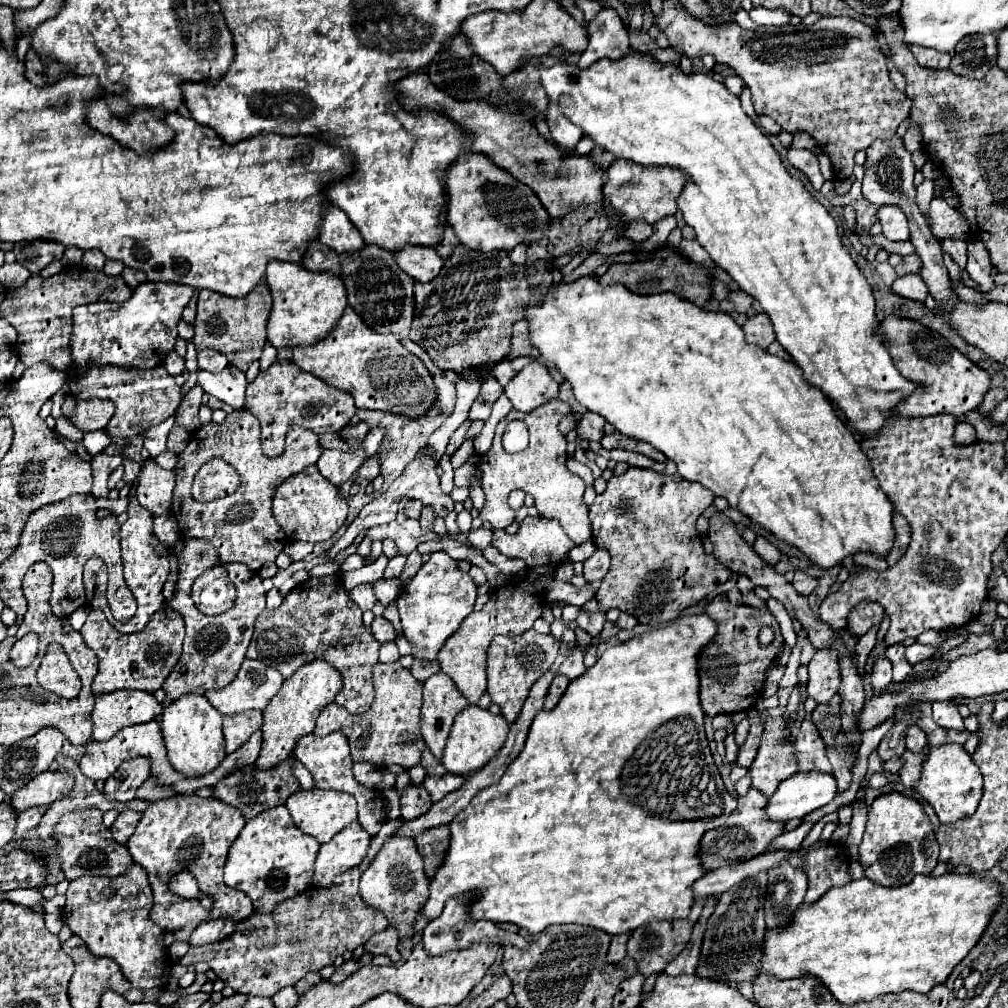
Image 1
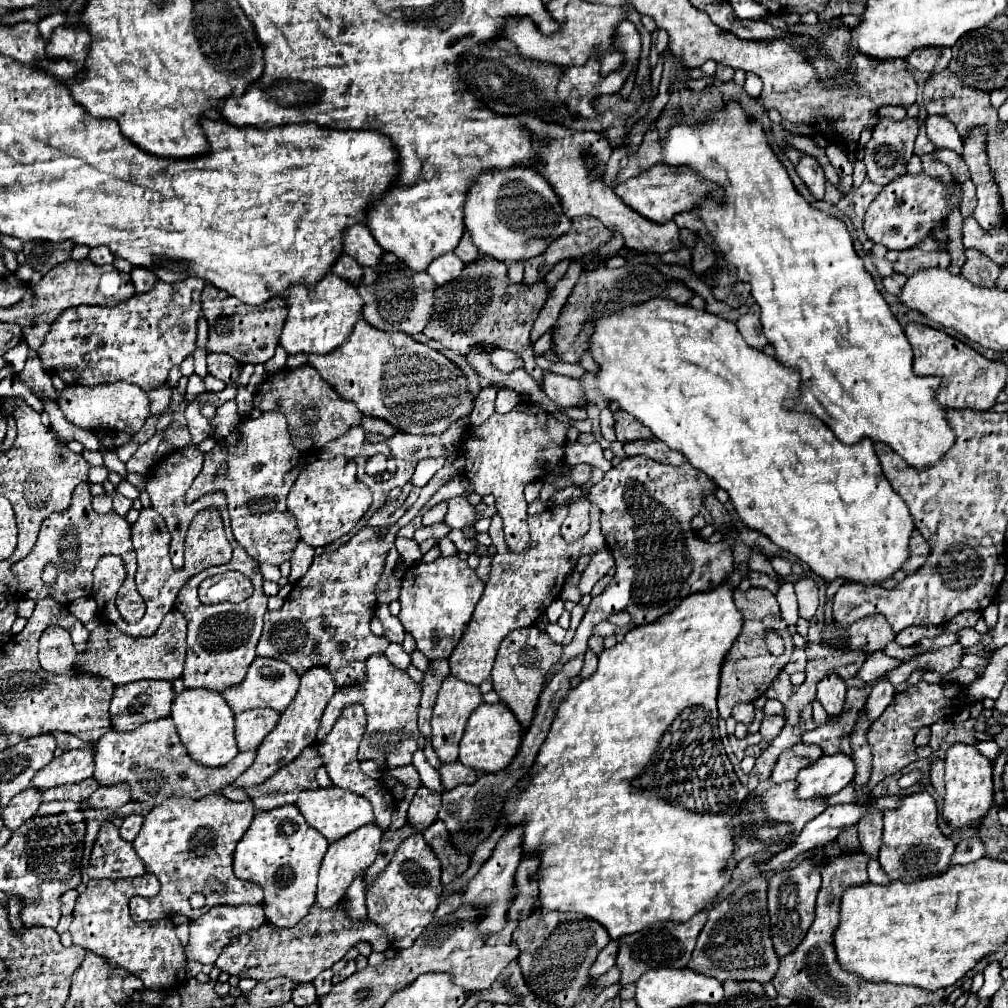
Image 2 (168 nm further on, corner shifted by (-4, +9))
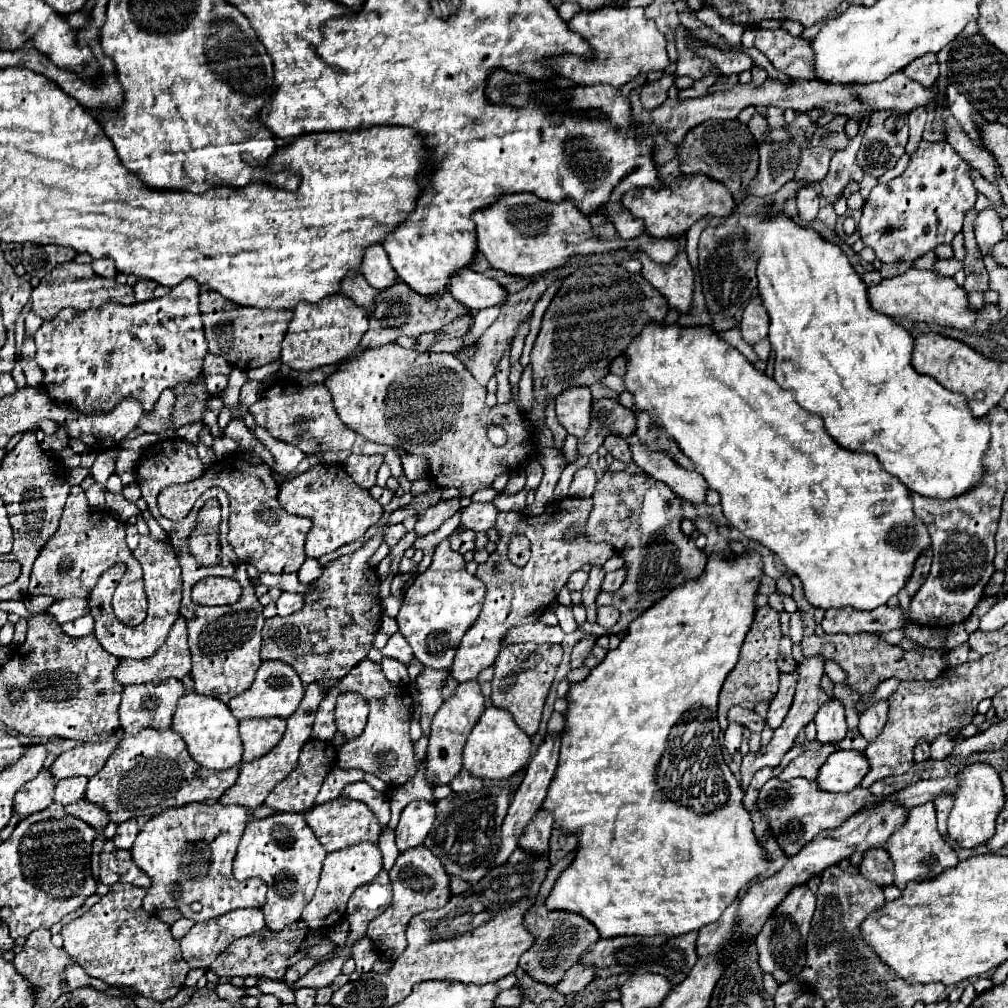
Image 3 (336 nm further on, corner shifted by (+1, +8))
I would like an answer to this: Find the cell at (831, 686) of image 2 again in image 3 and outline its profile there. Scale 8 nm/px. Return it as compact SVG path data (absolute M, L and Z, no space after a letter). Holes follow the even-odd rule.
M830 699L828 703L824 703L824 707L820 707L820 711L816 713L814 723L818 729L818 741L832 743L844 739L848 729L844 721L844 705L840 703L840 699Z

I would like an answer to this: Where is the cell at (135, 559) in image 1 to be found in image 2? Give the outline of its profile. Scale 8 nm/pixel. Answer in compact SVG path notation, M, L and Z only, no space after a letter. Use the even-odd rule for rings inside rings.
M143 508L139 514L139 520L131 526L133 532L133 546L135 546L135 554L137 554L137 584L139 584L139 594L143 596L145 604L147 604L147 612L141 618L141 622L137 624L127 624L123 620L111 620L111 624L115 624L123 634L139 638L139 636L153 636L161 624L161 618L165 618L167 612L171 612L175 598L179 594L179 590L185 586L185 582L189 580L189 574L179 572L173 568L171 564L171 556L169 556L169 544L171 544L171 534L165 526L165 520L161 514L157 514L153 508Z

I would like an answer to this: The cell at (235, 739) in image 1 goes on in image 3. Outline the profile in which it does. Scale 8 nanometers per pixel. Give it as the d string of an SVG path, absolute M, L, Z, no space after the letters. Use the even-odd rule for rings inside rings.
M242 719L240 737L244 745L244 761L254 761L266 755L280 739L286 729L284 719Z

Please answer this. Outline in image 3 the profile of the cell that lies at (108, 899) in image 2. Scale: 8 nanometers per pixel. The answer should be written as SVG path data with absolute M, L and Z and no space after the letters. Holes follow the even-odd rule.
M116 883L112 891L100 897L96 905L90 907L90 911L68 925L62 927L64 937L64 951L74 957L74 961L90 975L106 981L114 987L134 987L140 995L150 997L154 1001L166 1001L174 997L182 987L186 973L190 971L188 963L184 963L180 955L180 941L176 941L170 935L170 925L166 925L162 919L158 919L152 913L146 913L142 909L142 899L148 893L144 887L132 887L126 883Z

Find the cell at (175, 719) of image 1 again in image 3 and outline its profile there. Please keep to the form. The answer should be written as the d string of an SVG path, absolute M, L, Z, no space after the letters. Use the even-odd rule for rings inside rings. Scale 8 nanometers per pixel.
M186 693L180 697L172 729L182 735L192 759L206 769L222 771L242 763L242 741L238 735L238 719L230 713L228 705L216 697L206 697L198 693Z

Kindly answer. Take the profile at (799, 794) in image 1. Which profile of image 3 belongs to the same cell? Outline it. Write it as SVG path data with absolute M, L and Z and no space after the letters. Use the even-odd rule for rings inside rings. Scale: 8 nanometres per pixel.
M834 751L826 759L824 767L820 767L816 785L820 785L820 791L848 793L860 785L866 773L868 773L868 759L862 753Z

